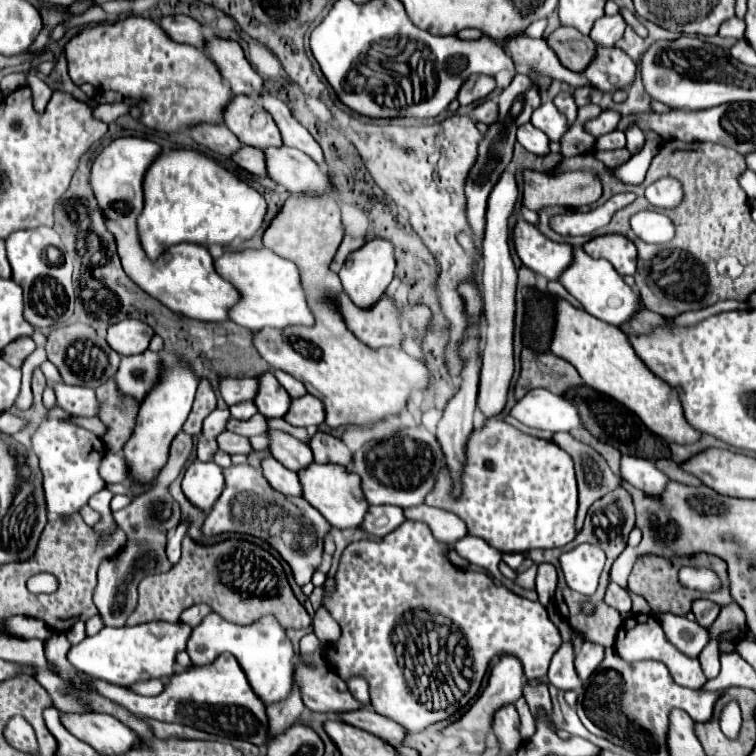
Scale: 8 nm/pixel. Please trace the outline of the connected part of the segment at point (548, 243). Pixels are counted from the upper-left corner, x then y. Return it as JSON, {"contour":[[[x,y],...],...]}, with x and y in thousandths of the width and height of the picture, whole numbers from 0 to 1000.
{"contour":[[[687,291],[681,299],[681,331],[697,354],[731,373],[758,349],[758,325],[721,315],[694,291]]]}

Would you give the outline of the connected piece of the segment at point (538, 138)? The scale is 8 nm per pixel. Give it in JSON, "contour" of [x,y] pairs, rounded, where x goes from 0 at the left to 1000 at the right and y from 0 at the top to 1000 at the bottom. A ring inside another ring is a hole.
{"contour":[[[692,164],[684,172],[684,185],[705,204],[724,206],[726,204],[726,183],[721,175],[710,172],[705,164]]]}

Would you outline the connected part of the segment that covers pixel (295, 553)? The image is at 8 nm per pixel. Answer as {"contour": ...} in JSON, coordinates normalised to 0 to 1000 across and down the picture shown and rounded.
{"contour":[[[308,614],[295,622],[298,646],[284,669],[279,672],[269,704],[271,706],[295,706],[295,704],[324,704],[356,717],[374,741],[385,749],[388,762],[396,775],[406,772],[425,746],[427,733],[427,712],[435,704],[435,690],[411,669],[403,667],[401,659],[380,659],[366,653],[345,622],[324,614]]]}

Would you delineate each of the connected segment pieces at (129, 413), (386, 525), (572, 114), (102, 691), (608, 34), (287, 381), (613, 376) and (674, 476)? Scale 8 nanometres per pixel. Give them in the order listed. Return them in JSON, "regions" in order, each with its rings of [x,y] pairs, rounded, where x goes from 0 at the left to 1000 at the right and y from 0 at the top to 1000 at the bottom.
{"regions":[[[[152,500],[134,508],[128,516],[128,526],[134,529],[134,556],[144,561],[144,571],[136,577],[139,590],[144,598],[160,598],[165,585],[173,579],[179,566],[179,553],[184,534],[176,529],[176,524],[160,521],[155,513]]],[[[491,669],[488,683],[483,683],[483,693],[478,696],[483,704],[496,706],[501,712],[512,709],[522,698],[528,698],[536,690],[536,680],[525,669]]],[[[742,122],[742,124],[734,127],[731,135],[737,138],[737,143],[739,143],[742,148],[747,148],[753,164],[758,164],[761,156],[763,156],[763,138],[761,138],[761,130],[758,130],[753,122]]],[[[295,865],[276,881],[255,881],[242,892],[226,897],[224,907],[210,921],[184,921],[165,909],[144,905],[132,898],[122,898],[122,913],[130,918],[171,937],[181,947],[205,950],[213,955],[237,955],[276,971],[290,971],[300,976],[327,979],[343,989],[353,987],[356,979],[356,950],[351,942],[351,929],[335,915],[321,884],[308,865]]],[[[821,19],[816,21],[798,21],[795,26],[787,29],[784,40],[782,40],[782,53],[798,63],[811,63],[813,56],[824,48],[827,42],[827,26]]],[[[364,489],[361,495],[364,495],[364,500],[369,503],[369,508],[372,508],[388,526],[398,526],[398,524],[406,521],[403,508],[396,505],[393,500],[388,500],[385,495],[380,495],[380,492],[374,492],[374,489]]],[[[739,397],[737,444],[731,444],[729,466],[755,479],[776,511],[808,524],[811,529],[827,534],[835,545],[840,545],[864,574],[893,587],[917,587],[930,577],[925,569],[917,569],[917,563],[909,561],[896,516],[872,497],[866,497],[845,476],[843,466],[837,463],[832,447],[824,442],[821,434],[806,431],[798,423],[776,415],[774,410],[758,407],[753,399]]],[[[869,608],[866,614],[869,614],[869,619],[874,619],[874,624],[880,624],[885,630],[885,635],[893,635],[893,638],[901,638],[901,640],[911,640],[911,643],[927,643],[930,640],[922,630],[906,624],[901,619],[901,614],[896,614],[890,608]]]]}

